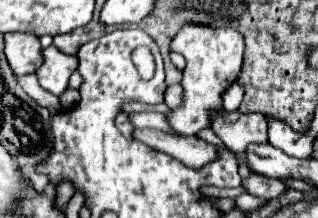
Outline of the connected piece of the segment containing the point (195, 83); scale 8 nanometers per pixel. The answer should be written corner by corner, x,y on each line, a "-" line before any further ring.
191,24
183,26
183,30
173,40
173,52
179,52
187,60
183,78
179,82
183,86
183,102
179,108
169,110
165,116
175,132
193,136
209,126
209,114
223,108
221,94
229,88
229,84
237,80
243,62
243,50
243,36
233,28
207,28

